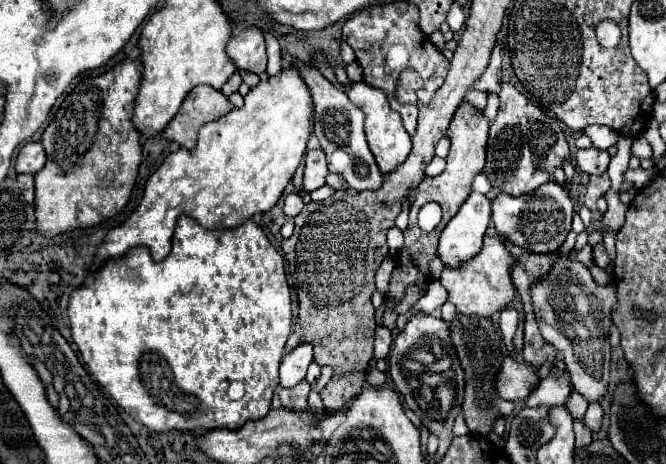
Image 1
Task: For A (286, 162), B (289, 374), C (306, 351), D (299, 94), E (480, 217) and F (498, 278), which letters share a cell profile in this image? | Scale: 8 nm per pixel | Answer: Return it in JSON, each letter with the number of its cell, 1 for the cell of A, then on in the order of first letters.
{"A":1,"B":2,"C":2,"D":1,"E":3,"F":4}

